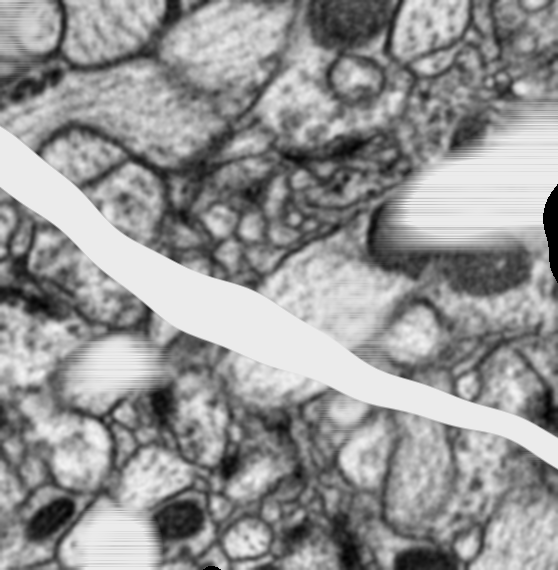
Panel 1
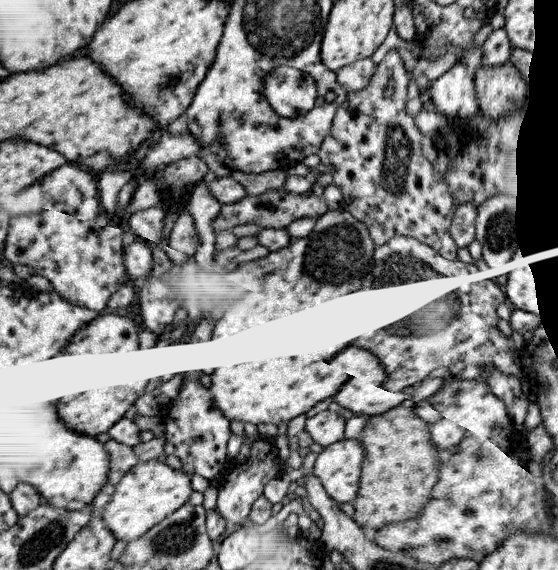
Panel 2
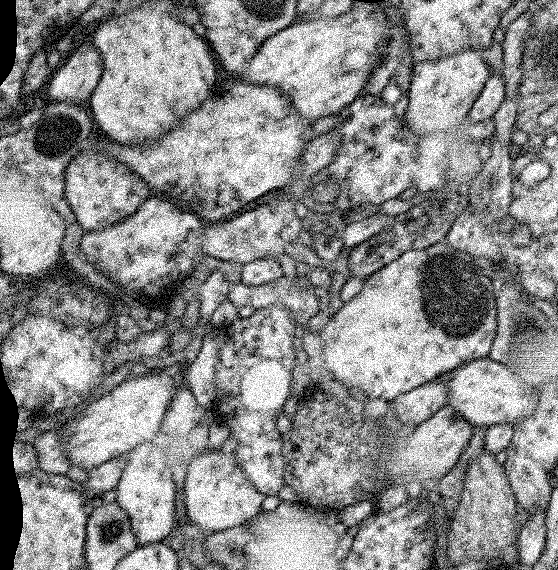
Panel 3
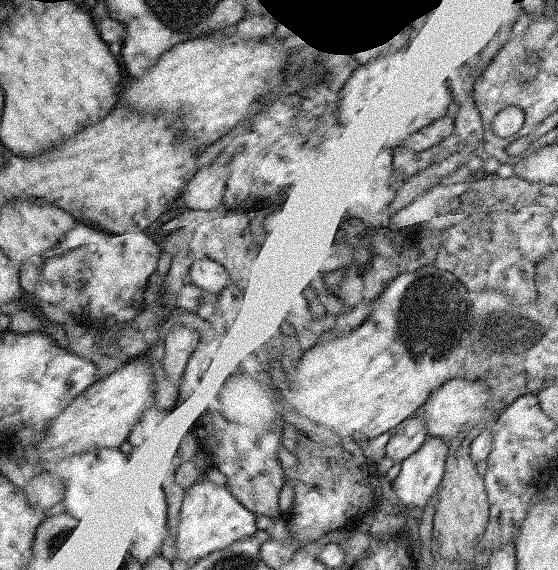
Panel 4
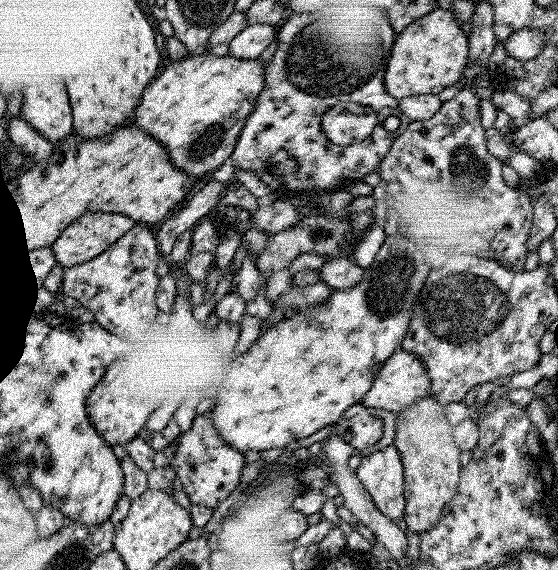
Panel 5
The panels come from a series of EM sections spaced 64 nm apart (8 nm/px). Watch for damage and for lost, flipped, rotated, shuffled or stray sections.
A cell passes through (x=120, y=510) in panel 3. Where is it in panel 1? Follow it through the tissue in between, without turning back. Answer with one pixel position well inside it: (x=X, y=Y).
(x=33, y=536)

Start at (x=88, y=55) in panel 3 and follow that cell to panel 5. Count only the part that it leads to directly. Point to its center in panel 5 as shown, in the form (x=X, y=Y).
(x=48, y=105)

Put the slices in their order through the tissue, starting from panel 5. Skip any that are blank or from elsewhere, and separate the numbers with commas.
5, 2, 1, 4, 3

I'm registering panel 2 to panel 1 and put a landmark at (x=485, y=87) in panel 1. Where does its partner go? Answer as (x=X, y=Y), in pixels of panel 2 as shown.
(x=407, y=97)

